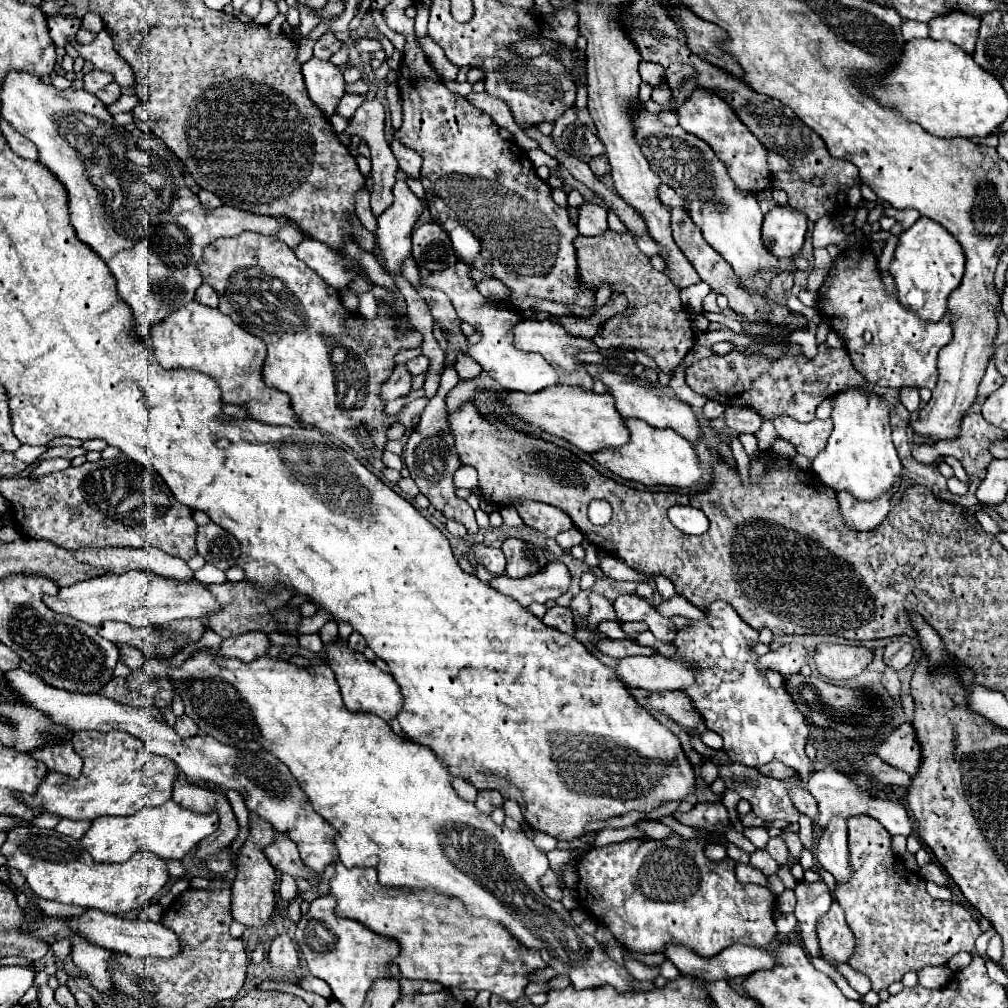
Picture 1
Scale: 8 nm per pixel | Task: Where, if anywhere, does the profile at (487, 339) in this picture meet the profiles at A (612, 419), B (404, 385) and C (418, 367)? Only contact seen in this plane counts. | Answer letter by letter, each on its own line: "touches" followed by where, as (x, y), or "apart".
A: touches (533, 392)
B: apart
C: apart

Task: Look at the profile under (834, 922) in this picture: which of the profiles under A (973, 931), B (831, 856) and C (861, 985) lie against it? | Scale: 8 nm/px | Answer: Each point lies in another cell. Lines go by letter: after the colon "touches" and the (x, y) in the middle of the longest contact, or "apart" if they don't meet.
A: touches (848, 927)
B: apart
C: touches (838, 962)

